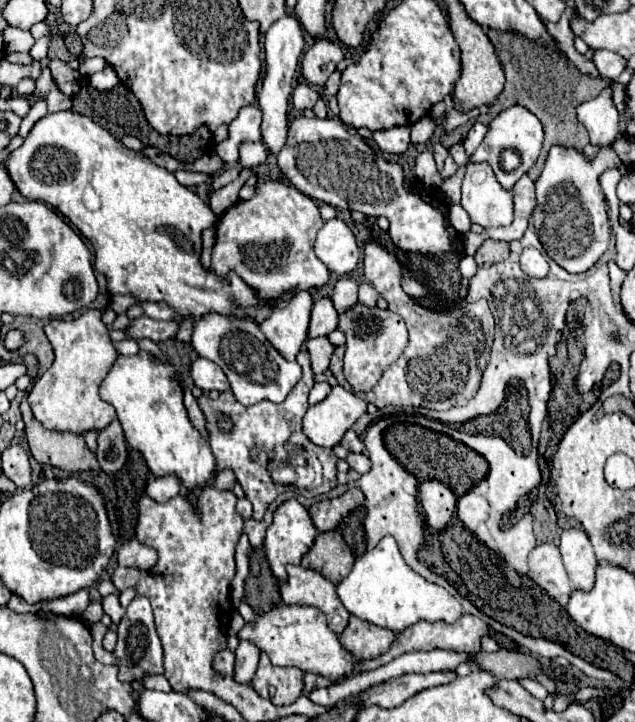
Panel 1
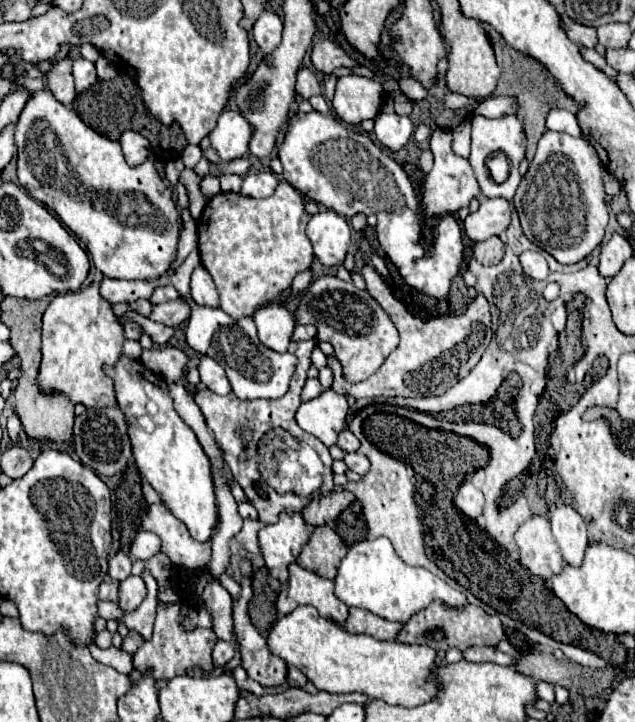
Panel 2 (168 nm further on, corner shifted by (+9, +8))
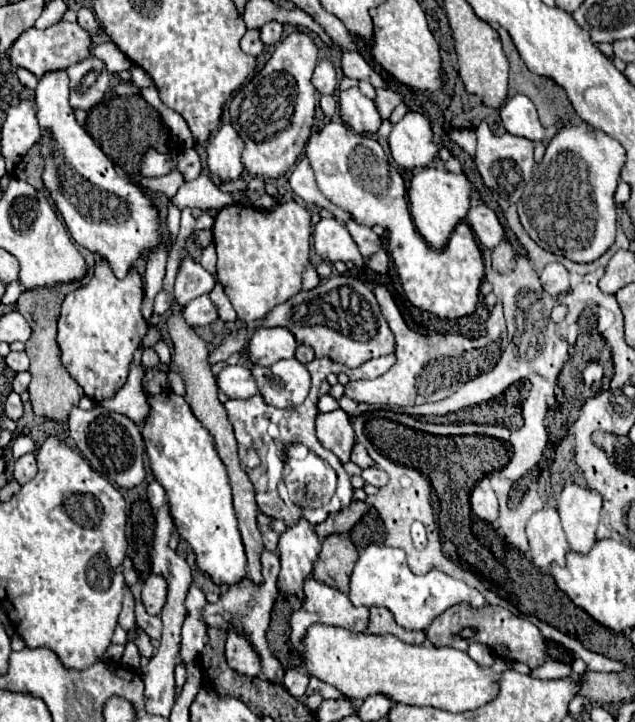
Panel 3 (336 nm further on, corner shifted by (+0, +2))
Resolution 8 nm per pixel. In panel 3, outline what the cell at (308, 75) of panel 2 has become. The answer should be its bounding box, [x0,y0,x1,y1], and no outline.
[313,60,337,94]

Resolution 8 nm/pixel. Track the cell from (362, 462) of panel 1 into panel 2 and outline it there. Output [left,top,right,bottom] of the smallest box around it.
[344,452,370,476]

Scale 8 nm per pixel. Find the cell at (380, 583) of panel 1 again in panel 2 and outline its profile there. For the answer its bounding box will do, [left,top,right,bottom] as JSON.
[334,538,466,624]

